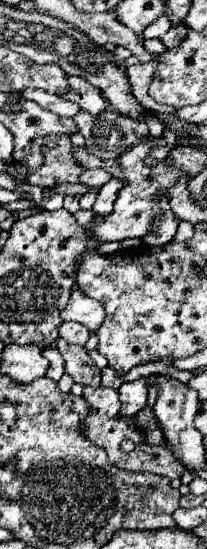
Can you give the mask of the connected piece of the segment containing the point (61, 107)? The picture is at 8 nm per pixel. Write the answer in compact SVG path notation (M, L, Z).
M20 91L20 95L24 99L36 101L44 109L48 109L48 111L60 115L60 117L72 117L72 115L76 115L80 111L80 107L76 103L70 103L70 101L66 101L66 99L58 97L58 95L48 93L48 91Z

